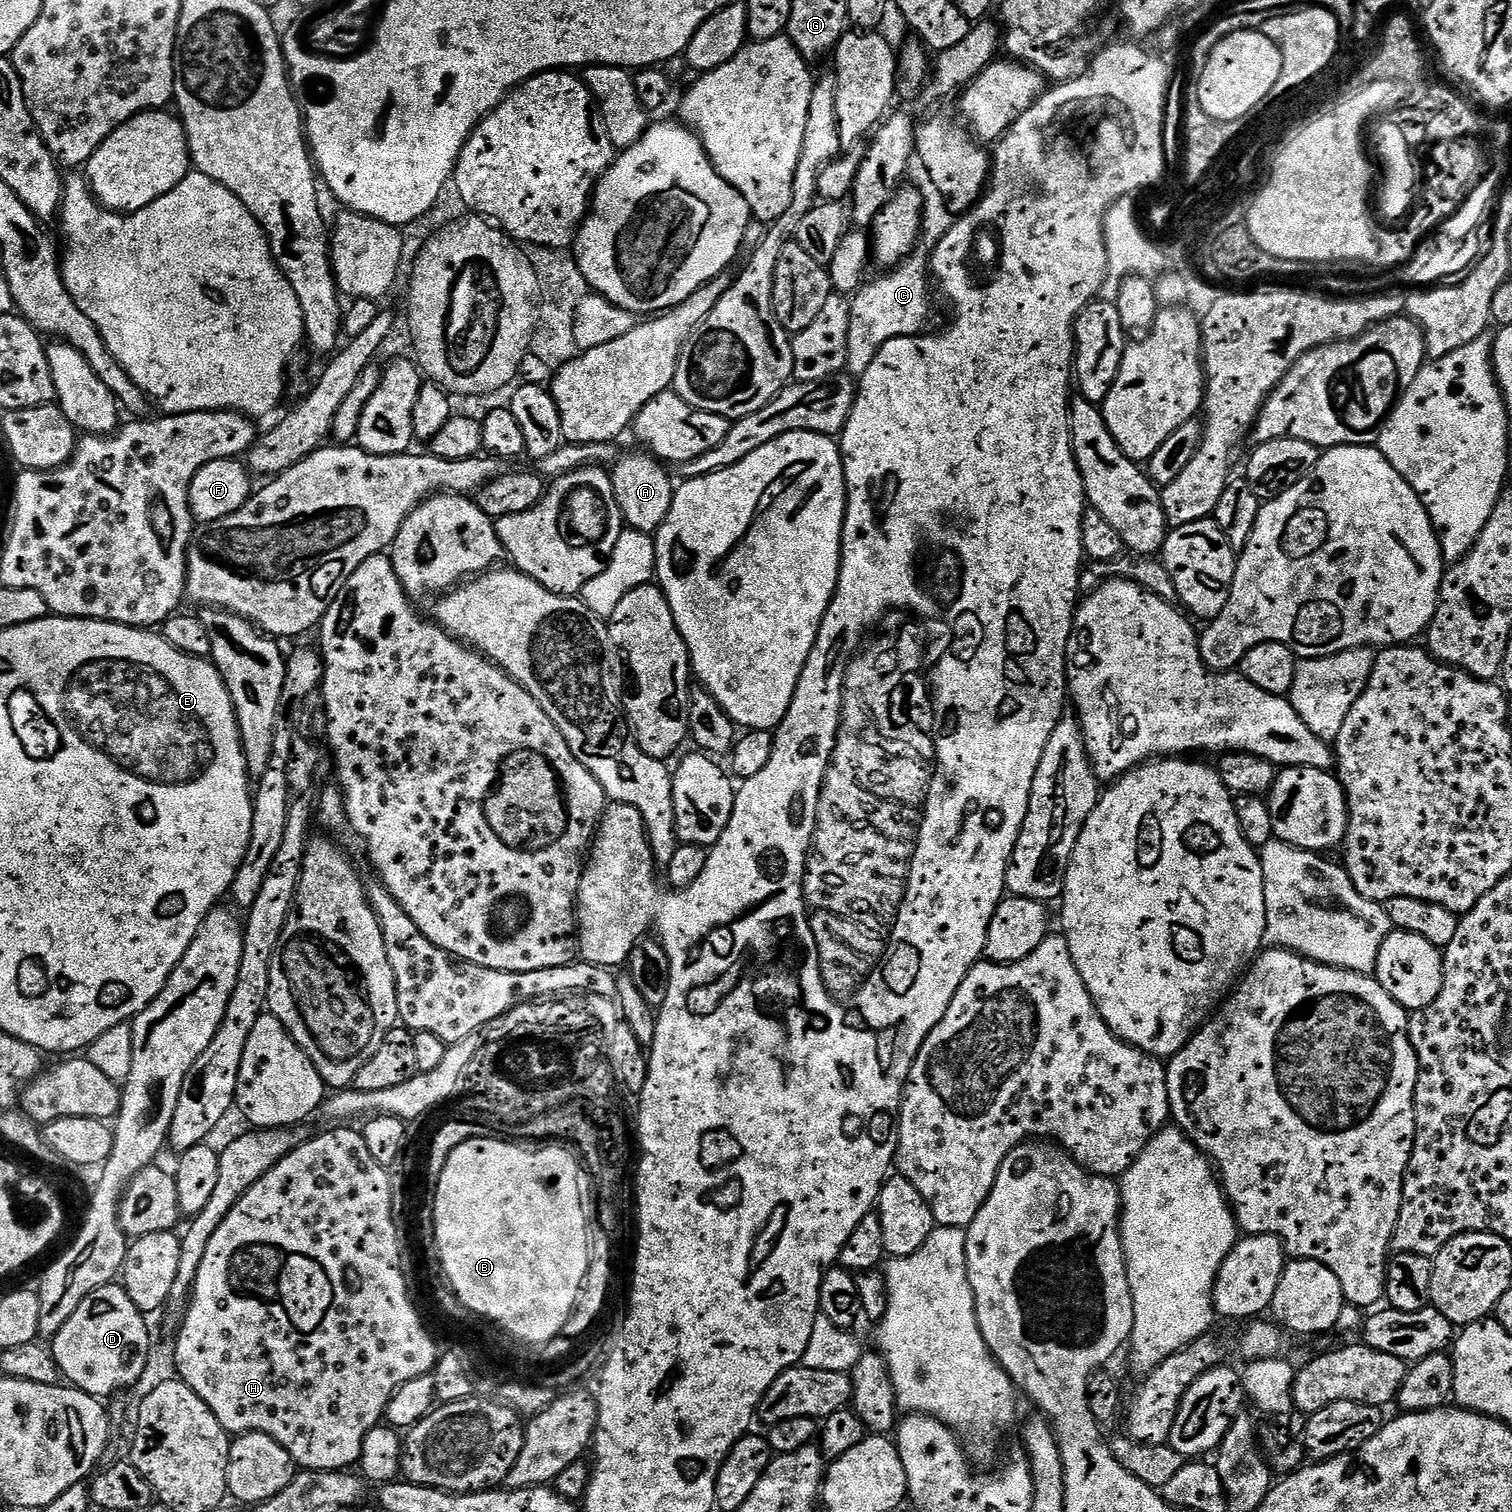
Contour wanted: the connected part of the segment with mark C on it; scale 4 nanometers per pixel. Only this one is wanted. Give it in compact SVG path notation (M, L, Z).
M916 249L903 263L882 275L874 282L867 281L851 299L846 368L856 376L864 374L886 342L898 337L919 335L925 329L923 326L930 312L930 256L925 249Z

